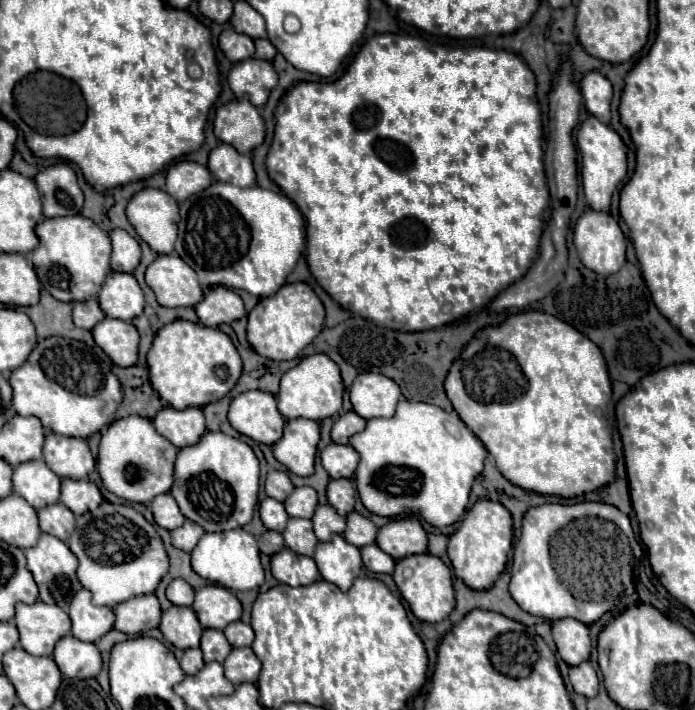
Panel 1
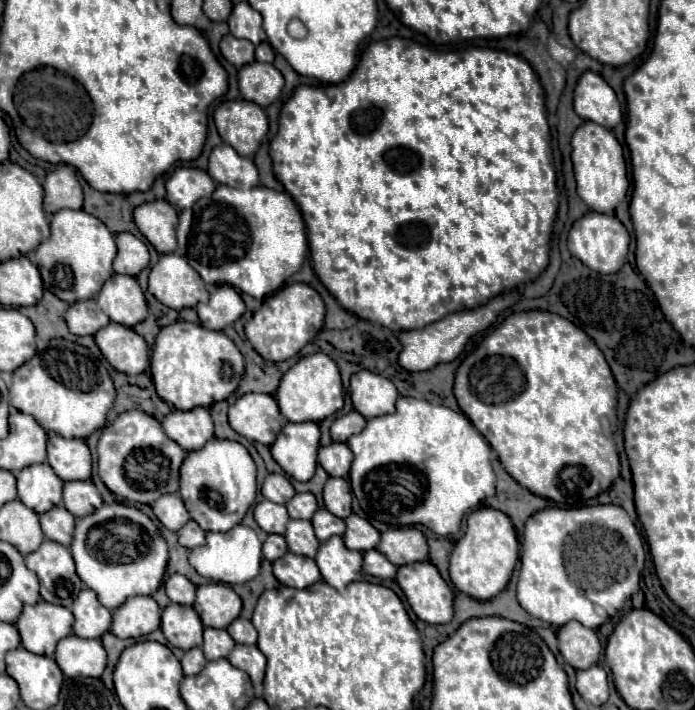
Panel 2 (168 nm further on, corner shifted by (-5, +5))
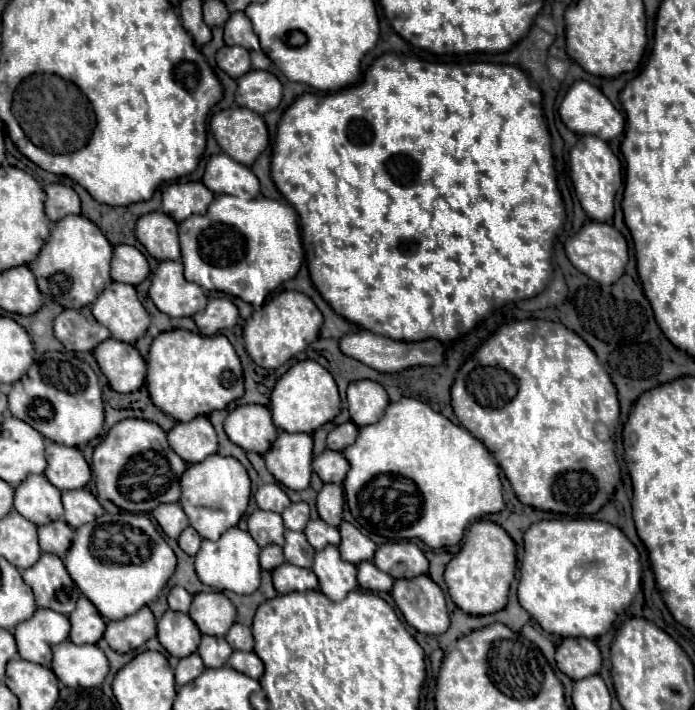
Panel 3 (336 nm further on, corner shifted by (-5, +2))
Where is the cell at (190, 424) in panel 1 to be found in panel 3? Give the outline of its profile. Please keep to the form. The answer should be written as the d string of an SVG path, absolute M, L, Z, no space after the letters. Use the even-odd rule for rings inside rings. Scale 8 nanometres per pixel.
M205 416L177 422L169 434L169 446L187 462L197 464L217 452L217 434Z

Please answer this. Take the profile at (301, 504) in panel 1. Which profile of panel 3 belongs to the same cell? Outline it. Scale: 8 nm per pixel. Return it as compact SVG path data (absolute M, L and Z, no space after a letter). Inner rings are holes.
M295 502L289 508L285 508L283 516L283 524L287 530L303 530L307 520L309 520L309 506L305 502Z

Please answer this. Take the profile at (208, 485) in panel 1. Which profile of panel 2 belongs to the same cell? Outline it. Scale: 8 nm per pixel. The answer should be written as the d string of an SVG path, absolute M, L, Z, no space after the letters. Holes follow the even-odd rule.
M213 437L203 449L187 453L181 465L179 495L185 501L191 519L205 531L229 531L241 523L255 501L257 465L241 443Z

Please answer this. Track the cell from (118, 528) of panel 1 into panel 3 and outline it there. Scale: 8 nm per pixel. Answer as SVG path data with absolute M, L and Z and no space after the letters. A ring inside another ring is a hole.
M133 512L103 514L93 524L75 530L65 568L79 590L107 620L123 620L157 600L173 576L177 558L147 516Z

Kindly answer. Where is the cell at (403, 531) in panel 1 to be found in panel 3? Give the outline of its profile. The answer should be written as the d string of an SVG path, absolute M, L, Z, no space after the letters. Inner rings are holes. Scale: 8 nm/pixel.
M389 542L377 548L373 564L391 578L415 578L427 574L429 562L413 542Z

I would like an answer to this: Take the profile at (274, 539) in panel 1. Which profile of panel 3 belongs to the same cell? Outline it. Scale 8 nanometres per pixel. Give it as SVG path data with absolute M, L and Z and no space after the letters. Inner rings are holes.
M269 544L265 548L261 548L261 554L259 554L259 564L263 570L275 570L277 566L281 566L285 562L285 556L283 556L283 550L281 546L277 544Z

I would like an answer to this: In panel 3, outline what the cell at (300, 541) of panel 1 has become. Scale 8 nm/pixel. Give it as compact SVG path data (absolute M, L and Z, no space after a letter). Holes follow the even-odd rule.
M285 532L285 546L283 546L283 552L285 552L285 560L293 566L299 566L299 568L311 568L313 564L313 556L315 556L315 550L311 548L311 544L307 542L305 534L303 532Z

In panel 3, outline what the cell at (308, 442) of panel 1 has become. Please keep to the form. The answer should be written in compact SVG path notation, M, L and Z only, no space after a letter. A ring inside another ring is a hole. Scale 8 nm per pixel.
M281 432L273 442L273 448L263 458L267 462L267 470L277 482L291 490L305 490L311 478L311 450L311 434Z

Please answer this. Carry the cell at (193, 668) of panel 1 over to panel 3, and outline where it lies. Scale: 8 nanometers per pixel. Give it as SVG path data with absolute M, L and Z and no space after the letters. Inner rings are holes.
M191 654L179 660L177 668L175 668L175 684L177 686L185 686L189 682L193 682L197 676L201 676L205 670L205 664L201 660L199 654Z

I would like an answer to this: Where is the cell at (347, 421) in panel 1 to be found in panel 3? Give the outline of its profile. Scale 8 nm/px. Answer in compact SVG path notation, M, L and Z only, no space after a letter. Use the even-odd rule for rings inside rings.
M345 422L327 434L327 446L331 450L341 452L343 448L351 446L355 442L355 438L357 438L357 426L353 422Z

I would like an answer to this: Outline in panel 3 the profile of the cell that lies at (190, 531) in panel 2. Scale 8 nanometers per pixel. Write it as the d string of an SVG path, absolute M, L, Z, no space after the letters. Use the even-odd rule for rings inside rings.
M191 526L185 528L185 532L181 532L181 536L179 536L179 548L181 548L185 554L195 556L197 550L199 550L199 544L201 544L201 536L199 536Z

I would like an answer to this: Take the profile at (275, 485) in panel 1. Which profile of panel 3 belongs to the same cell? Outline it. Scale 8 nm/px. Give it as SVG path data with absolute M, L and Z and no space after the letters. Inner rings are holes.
M279 484L259 486L259 490L255 492L255 502L261 510L277 512L277 514L281 514L291 504L291 500L287 498L287 494L283 492L283 488Z

